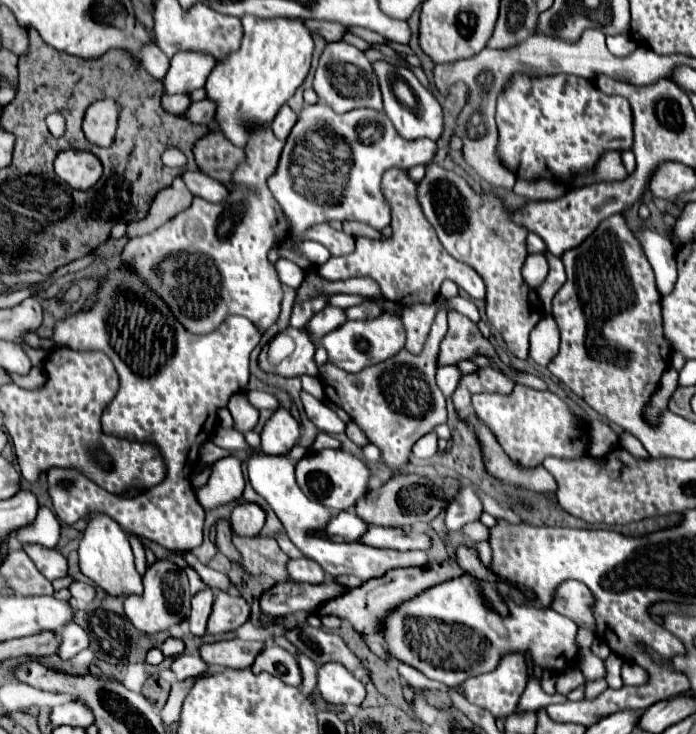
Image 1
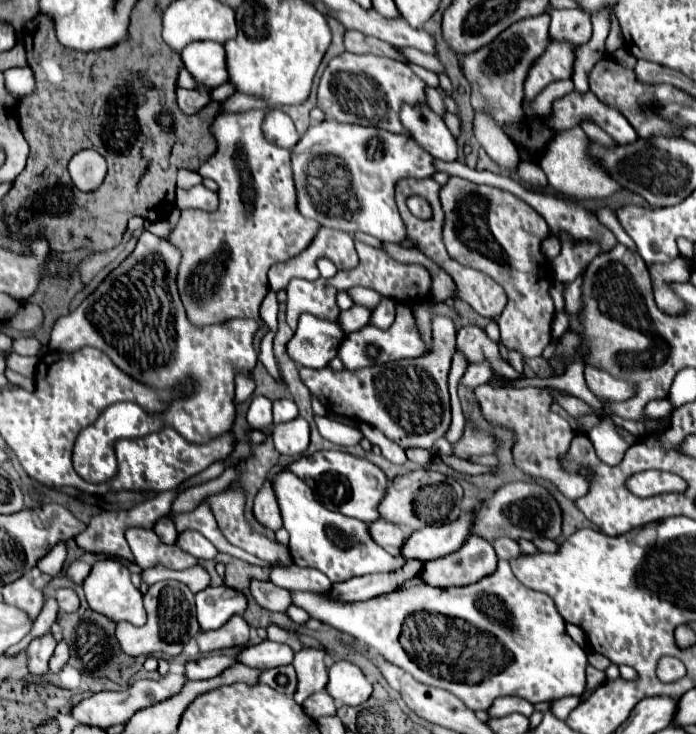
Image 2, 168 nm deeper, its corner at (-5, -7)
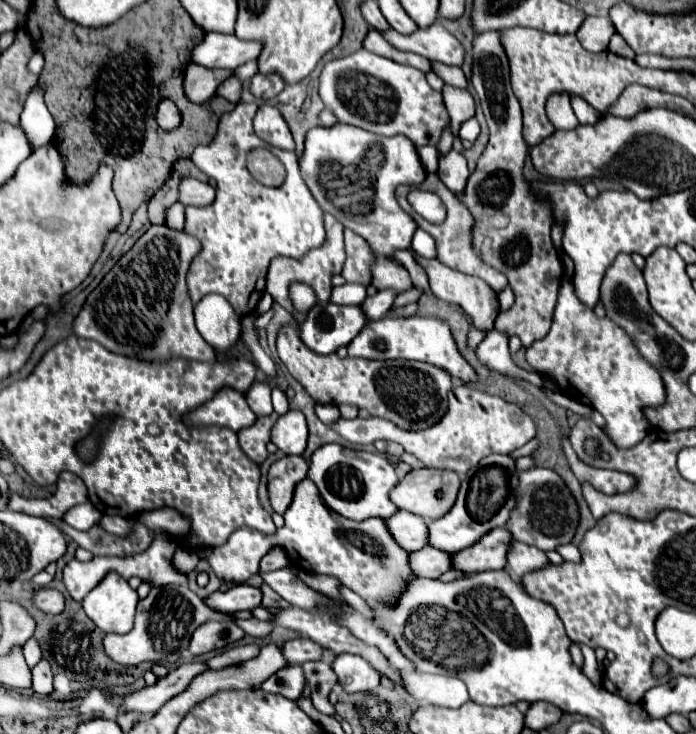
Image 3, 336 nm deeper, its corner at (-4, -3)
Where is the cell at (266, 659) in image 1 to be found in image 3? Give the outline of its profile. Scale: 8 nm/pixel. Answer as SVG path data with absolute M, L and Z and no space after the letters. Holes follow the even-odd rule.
M288 665L282 667L282 671L276 671L276 675L270 675L264 683L262 683L264 691L270 693L280 693L286 695L288 699L298 699L302 689L304 689L304 673L300 665Z

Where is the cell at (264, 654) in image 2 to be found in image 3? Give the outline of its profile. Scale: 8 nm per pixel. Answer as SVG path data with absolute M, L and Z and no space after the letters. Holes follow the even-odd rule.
M310 639L286 641L280 649L282 649L284 659L288 659L288 663L298 663L298 665L306 661L318 661L322 657L322 647L312 643Z

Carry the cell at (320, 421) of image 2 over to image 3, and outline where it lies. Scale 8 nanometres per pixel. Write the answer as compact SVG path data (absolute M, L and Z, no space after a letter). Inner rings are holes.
M454 385L454 389L448 395L448 401L450 405L442 421L424 431L404 431L380 417L370 419L340 417L338 421L330 423L330 427L334 427L334 431L340 433L350 443L368 445L374 443L376 439L396 441L408 453L414 453L420 461L424 461L424 465L436 469L450 469L456 471L460 477L472 469L477 469L481 460L493 453L509 456L510 451L526 445L536 433L534 421L518 405L508 403L502 397L494 397L478 389L470 389L466 385Z

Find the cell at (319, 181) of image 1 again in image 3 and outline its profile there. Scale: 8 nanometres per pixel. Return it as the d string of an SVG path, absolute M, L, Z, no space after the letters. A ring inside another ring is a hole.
M348 123L314 127L306 133L304 139L300 173L322 211L334 215L344 227L362 235L370 243L378 257L376 265L372 267L372 285L378 291L408 291L412 287L408 271L390 259L394 249L410 247L412 235L416 231L416 221L404 213L394 199L398 185L418 185L426 179L426 169L414 143L404 135L384 137Z

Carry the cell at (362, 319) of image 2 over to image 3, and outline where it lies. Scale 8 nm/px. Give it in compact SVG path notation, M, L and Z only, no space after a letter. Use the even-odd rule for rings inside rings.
M392 289L378 291L376 295L366 297L364 303L360 305L362 311L364 311L364 315L366 315L366 319L368 319L368 321L376 321L376 319L384 317L384 315L388 313L394 297L396 297L396 291L392 291Z

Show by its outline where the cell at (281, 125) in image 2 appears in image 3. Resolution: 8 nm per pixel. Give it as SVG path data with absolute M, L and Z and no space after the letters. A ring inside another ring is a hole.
M266 103L260 105L260 109L254 117L254 131L262 141L270 143L272 147L294 151L292 133L288 131L286 121L284 121L282 113L276 111L276 107L266 105Z

